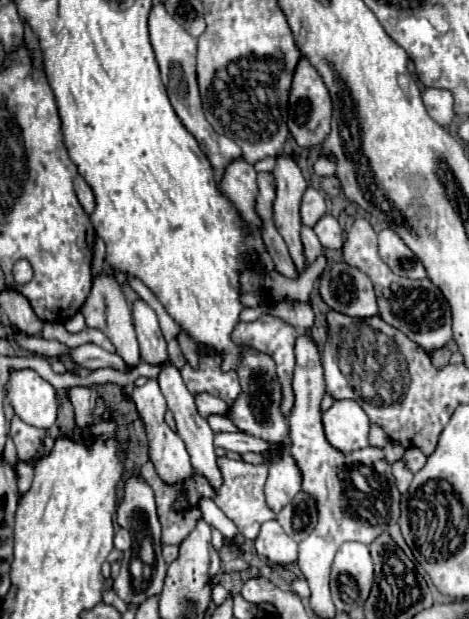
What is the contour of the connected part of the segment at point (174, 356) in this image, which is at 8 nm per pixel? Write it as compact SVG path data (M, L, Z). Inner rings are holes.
M171 339L169 341L169 361L177 367L177 369L181 369L187 361L185 361L185 357L183 357L183 353L181 353L181 349L179 349L179 343L177 343L177 339Z

